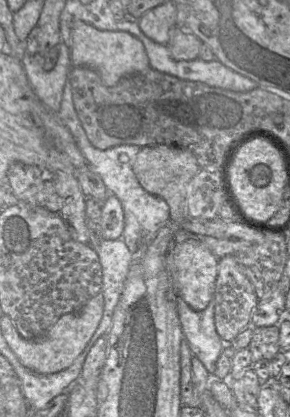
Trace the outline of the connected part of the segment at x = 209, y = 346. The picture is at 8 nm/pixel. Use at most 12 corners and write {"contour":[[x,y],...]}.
{"contour":[[177,297],[185,339],[210,375],[225,347],[215,300],[202,311]]}

